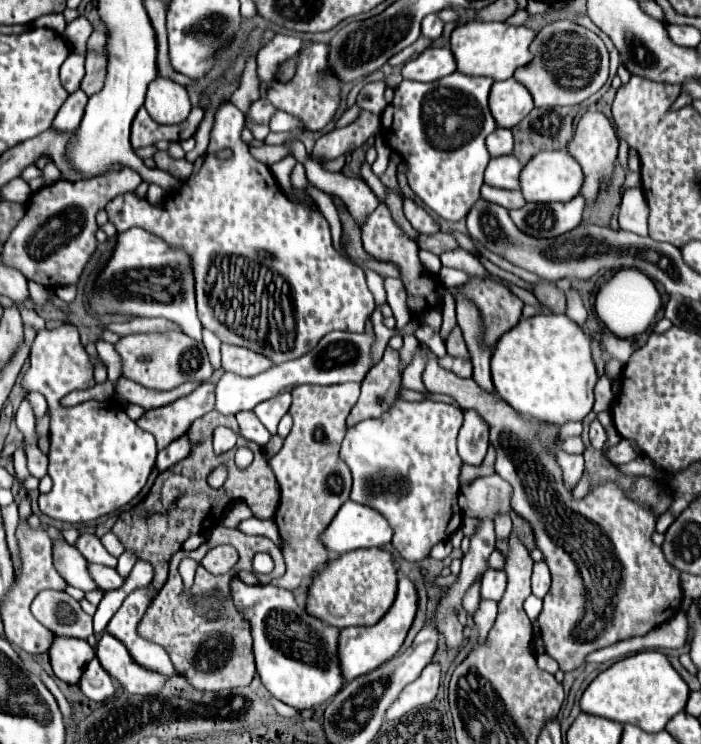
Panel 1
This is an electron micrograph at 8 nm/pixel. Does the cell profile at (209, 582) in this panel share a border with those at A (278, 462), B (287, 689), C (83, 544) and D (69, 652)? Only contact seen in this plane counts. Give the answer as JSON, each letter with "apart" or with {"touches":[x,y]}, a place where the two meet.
{"A":{"touches":[285,567]},"B":{"touches":[247,621]},"C":"apart","D":"apart"}

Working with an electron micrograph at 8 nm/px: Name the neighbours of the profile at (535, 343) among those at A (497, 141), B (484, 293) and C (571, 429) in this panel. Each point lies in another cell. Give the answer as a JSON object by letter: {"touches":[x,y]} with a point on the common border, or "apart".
{"A":"apart","B":{"touches":[505,332]},"C":{"touches":[569,421]}}

